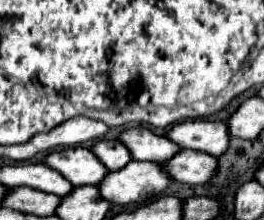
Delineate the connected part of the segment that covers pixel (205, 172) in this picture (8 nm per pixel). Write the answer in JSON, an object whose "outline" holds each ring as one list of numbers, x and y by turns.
{"outline":[[179,150,171,160,163,162,161,168,175,182,205,184,211,180,217,168,217,158,197,150]]}

